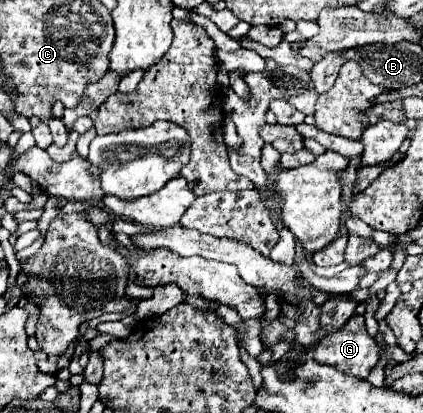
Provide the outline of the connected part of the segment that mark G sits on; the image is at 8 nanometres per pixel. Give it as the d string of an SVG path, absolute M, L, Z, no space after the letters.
M352 315L342 329L322 337L312 349L312 357L320 365L330 365L352 377L366 379L378 363L378 351L376 341L366 333L364 317Z

